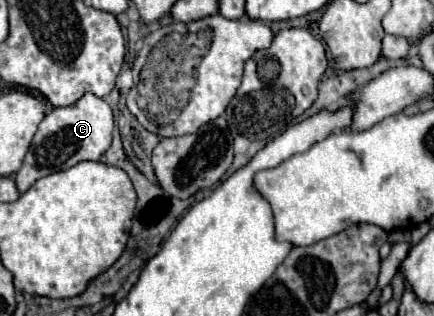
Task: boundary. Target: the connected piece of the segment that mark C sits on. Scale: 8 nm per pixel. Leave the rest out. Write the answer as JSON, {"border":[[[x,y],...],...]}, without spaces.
{"border":[[[86,93],[74,105],[52,109],[42,119],[32,139],[30,151],[20,171],[16,173],[16,185],[20,193],[28,191],[38,179],[70,169],[80,161],[98,161],[112,143],[112,129],[114,129],[114,119],[112,119],[110,105],[92,93]]]}

